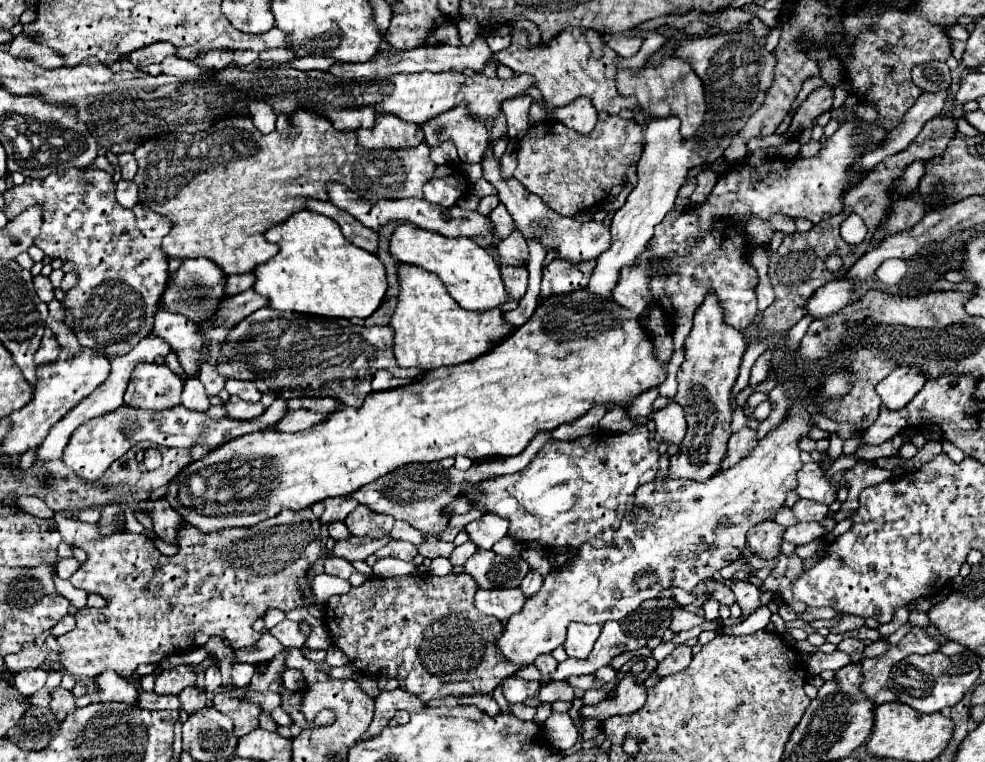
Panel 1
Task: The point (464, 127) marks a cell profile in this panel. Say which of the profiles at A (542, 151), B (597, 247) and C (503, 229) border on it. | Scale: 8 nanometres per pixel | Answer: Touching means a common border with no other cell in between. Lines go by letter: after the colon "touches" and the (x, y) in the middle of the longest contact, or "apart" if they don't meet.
A: apart
B: touches (486, 154)
C: apart

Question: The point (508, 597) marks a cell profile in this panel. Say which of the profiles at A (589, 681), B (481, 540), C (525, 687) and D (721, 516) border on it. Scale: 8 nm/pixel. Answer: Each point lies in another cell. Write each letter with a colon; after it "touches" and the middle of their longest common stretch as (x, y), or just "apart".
A: apart
B: apart
C: apart
D: touches (515, 613)

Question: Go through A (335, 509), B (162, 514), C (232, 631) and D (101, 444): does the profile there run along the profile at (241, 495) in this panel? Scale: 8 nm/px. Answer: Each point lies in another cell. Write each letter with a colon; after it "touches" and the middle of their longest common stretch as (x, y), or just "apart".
A: touches (336, 496)
B: touches (172, 508)
C: touches (243, 526)
D: touches (243, 435)

